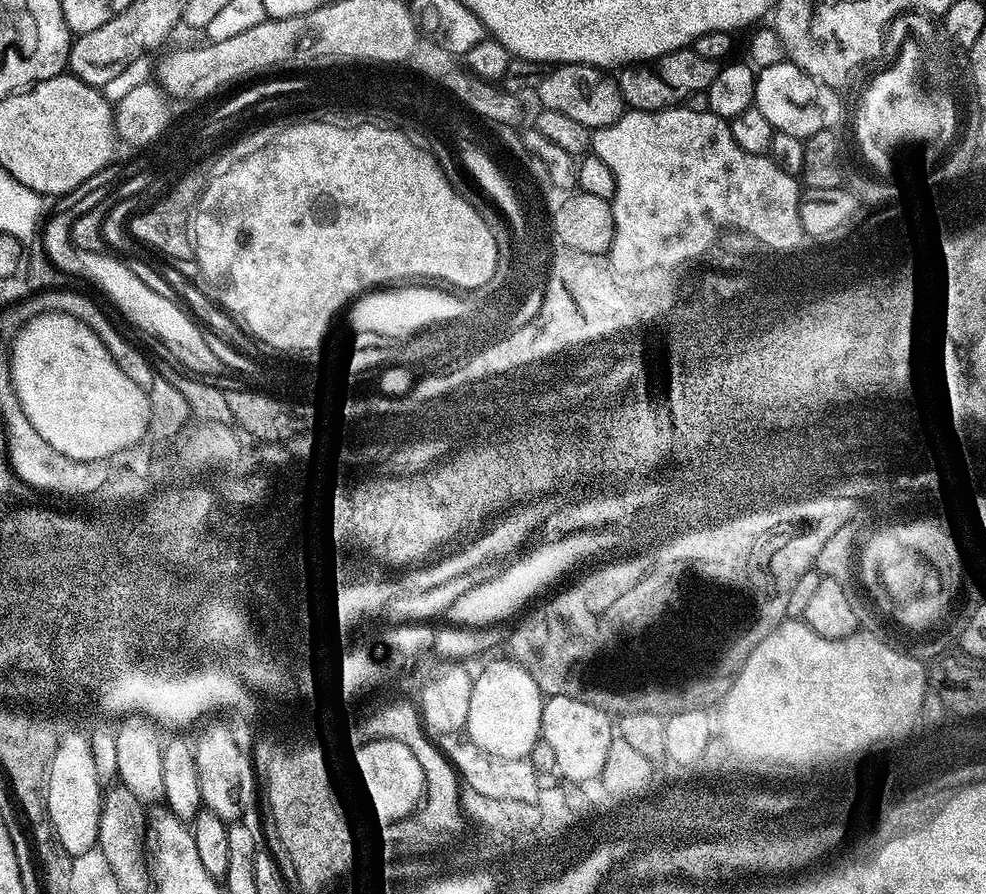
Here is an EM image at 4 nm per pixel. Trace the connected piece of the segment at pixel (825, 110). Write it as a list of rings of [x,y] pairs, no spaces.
[[[785,62],[778,66],[759,69],[756,78],[756,102],[754,107],[766,114],[766,122],[777,132],[807,138],[823,128],[835,129],[846,108],[840,101],[841,93],[806,74],[797,64]]]

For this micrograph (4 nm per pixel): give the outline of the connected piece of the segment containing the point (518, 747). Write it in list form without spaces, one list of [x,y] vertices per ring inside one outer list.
[[[520,662],[504,664],[488,684],[488,740],[500,758],[522,760],[531,757],[540,740],[540,727],[545,727],[546,693],[541,681]]]

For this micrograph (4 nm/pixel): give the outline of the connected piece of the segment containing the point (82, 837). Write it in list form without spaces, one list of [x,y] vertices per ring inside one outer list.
[[[82,731],[68,732],[56,744],[52,756],[46,760],[46,779],[42,784],[44,804],[51,807],[53,832],[58,843],[65,846],[68,855],[81,857],[83,852],[97,845],[99,838],[98,790],[96,792],[98,771],[92,757],[89,737]]]

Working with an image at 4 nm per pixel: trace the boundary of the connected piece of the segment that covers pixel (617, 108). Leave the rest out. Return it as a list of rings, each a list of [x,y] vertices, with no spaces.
[[[562,64],[545,71],[542,82],[534,89],[534,92],[535,95],[540,95],[539,103],[543,107],[558,110],[558,114],[567,114],[569,118],[582,122],[582,126],[586,126],[589,130],[609,128],[626,111],[617,77],[609,74],[605,69],[595,68],[589,64]]]

